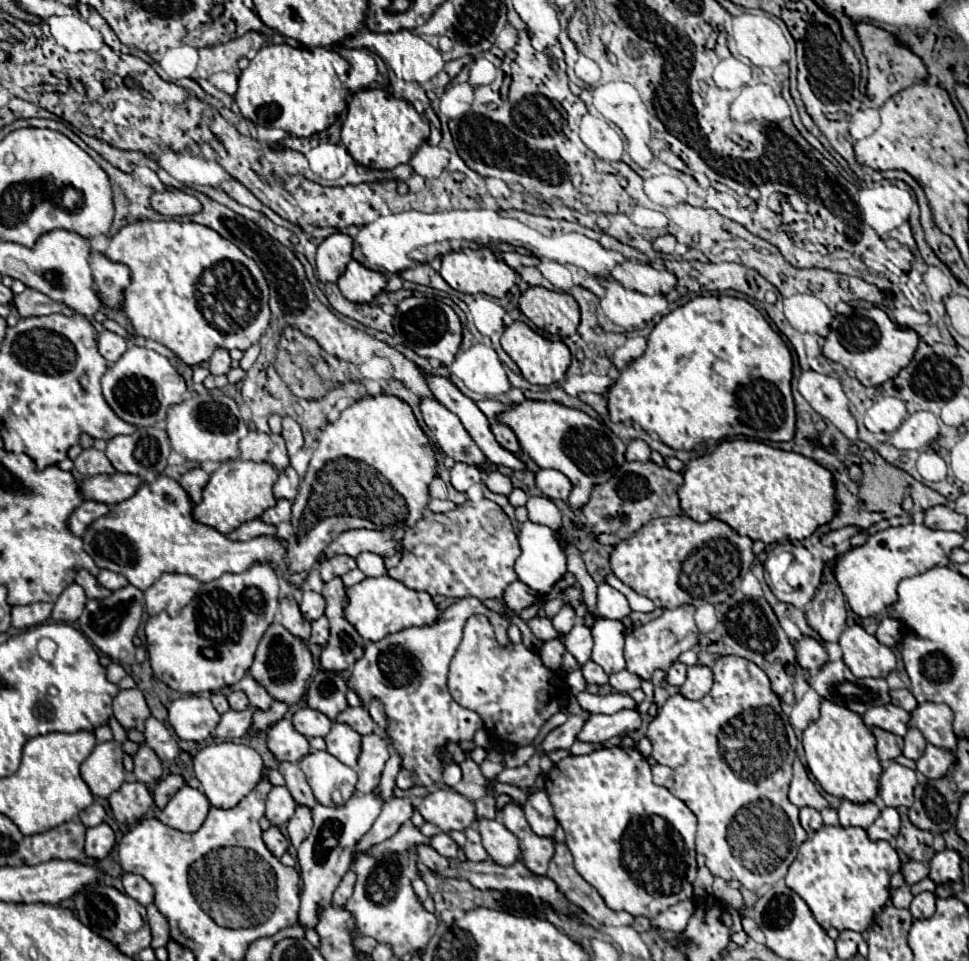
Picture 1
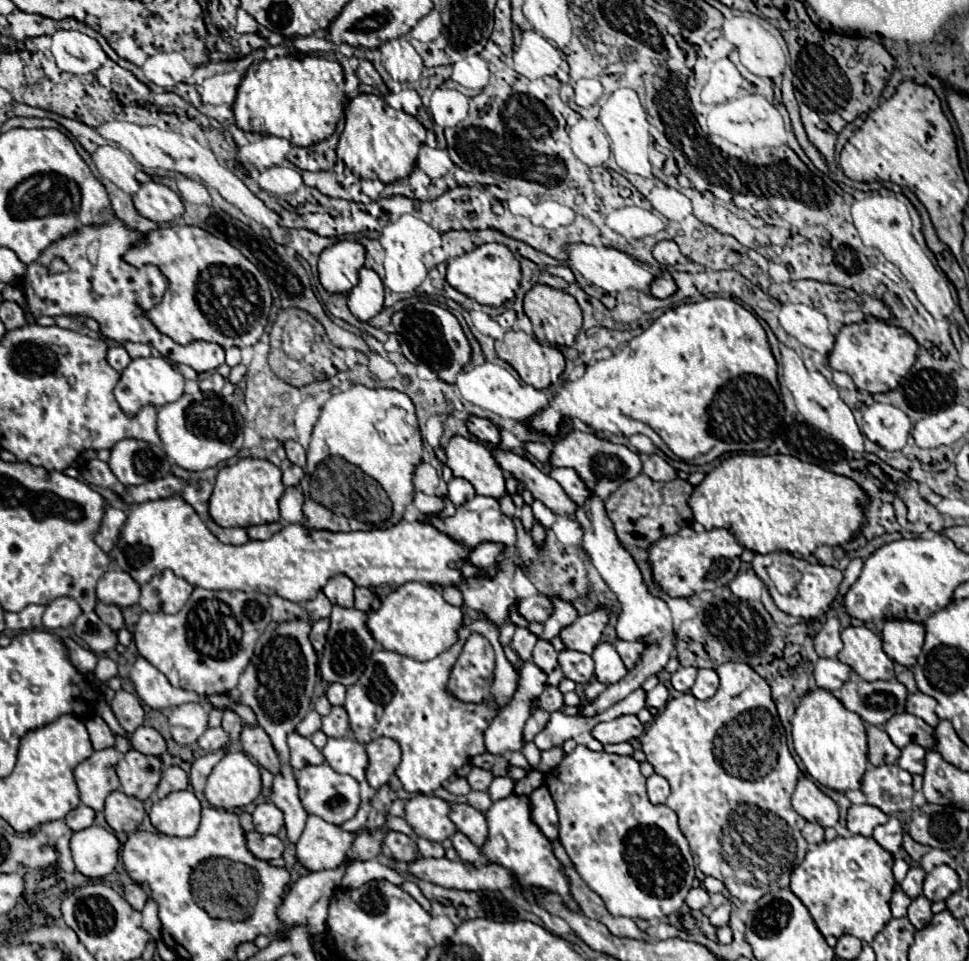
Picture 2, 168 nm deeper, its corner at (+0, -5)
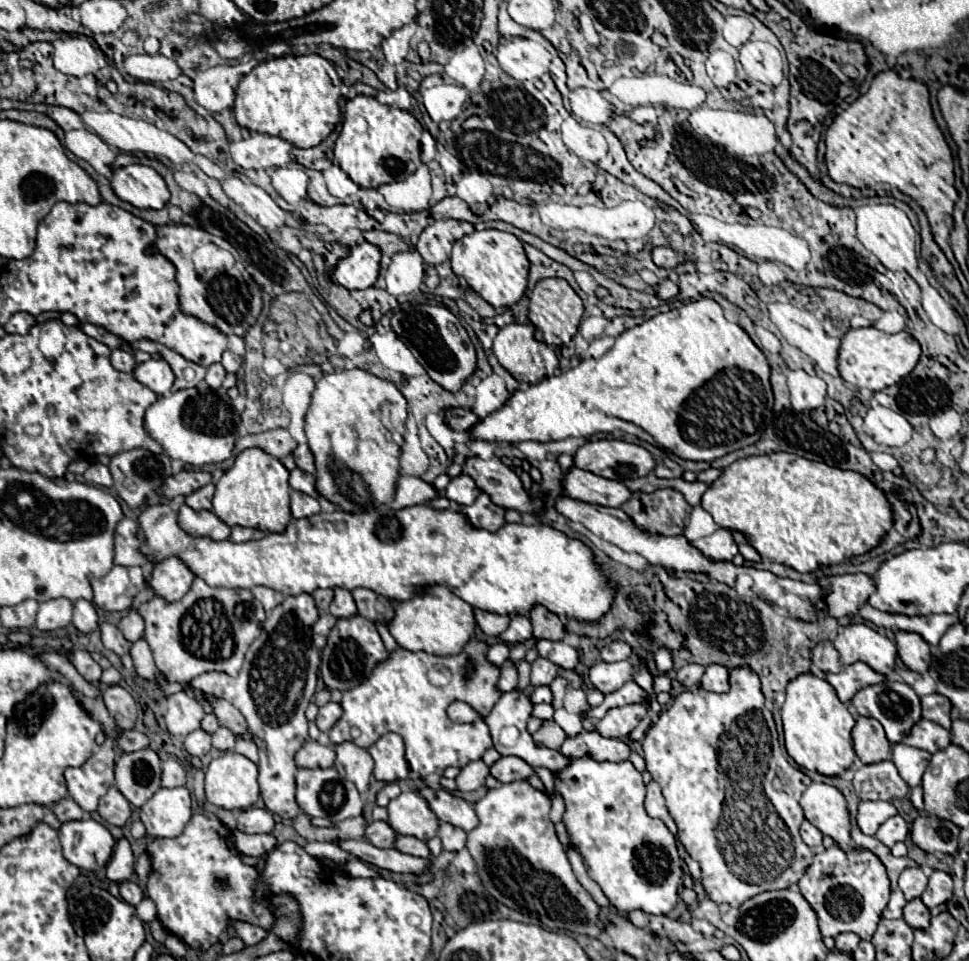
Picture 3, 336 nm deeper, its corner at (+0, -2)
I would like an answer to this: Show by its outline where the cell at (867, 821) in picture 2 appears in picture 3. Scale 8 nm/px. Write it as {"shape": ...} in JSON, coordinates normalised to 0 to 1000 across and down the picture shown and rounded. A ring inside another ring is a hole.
{"shape":[[[889,834],[884,846],[884,858],[893,869],[903,869],[907,858],[911,858],[922,848],[926,848],[926,844],[917,834]]]}

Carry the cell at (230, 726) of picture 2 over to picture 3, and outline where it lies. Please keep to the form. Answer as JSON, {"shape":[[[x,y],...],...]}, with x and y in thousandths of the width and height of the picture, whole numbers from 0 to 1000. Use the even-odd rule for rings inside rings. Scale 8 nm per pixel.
{"shape":[[[226,757],[222,763],[220,763],[220,777],[224,781],[240,781],[240,775],[243,775],[243,765],[232,759],[232,757]]]}

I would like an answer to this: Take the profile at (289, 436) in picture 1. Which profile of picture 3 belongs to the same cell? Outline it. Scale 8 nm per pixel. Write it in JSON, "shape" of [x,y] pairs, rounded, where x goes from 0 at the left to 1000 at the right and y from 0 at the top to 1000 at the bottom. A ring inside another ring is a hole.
{"shape":[[[311,461],[307,463],[307,467],[302,469],[302,476],[304,476],[304,482],[309,488],[313,488],[315,492],[325,492],[325,482],[323,482],[323,471],[319,467],[317,461]]]}

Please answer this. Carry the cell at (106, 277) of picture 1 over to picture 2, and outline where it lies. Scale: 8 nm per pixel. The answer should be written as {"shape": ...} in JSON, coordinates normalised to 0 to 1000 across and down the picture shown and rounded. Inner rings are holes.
{"shape":[[[119,229],[117,233],[110,235],[88,235],[82,241],[67,246],[59,252],[55,252],[38,273],[34,273],[28,281],[26,287],[26,310],[36,327],[40,329],[63,329],[63,327],[82,327],[82,329],[92,329],[98,331],[104,339],[104,348],[119,354],[119,356],[156,356],[170,373],[181,375],[185,379],[193,379],[201,383],[203,387],[216,387],[222,385],[224,381],[232,379],[232,366],[226,358],[220,356],[197,356],[193,360],[187,360],[179,356],[174,350],[168,350],[152,331],[146,331],[139,327],[139,320],[156,320],[162,316],[170,304],[172,291],[170,287],[158,279],[137,279],[127,271],[127,264],[131,262],[133,256],[143,254],[146,246],[137,246],[131,252],[131,243],[146,243],[133,239],[125,229]],[[61,266],[65,268],[73,281],[67,285],[49,285],[51,273]]]}

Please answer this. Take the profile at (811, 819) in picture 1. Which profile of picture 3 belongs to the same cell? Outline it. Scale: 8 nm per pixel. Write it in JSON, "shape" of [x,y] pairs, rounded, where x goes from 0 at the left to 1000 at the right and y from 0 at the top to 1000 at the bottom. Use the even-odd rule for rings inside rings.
{"shape":[[[829,854],[827,856],[827,873],[835,879],[835,881],[847,881],[847,875],[849,875],[849,869],[843,861],[839,861],[835,854]]]}

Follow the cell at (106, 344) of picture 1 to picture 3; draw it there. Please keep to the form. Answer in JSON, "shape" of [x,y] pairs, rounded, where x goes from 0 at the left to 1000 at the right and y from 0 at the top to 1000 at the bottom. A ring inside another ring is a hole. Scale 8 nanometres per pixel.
{"shape":[[[117,363],[115,367],[115,380],[121,384],[121,386],[129,386],[129,388],[135,388],[139,384],[139,374],[133,365],[129,363]]]}

